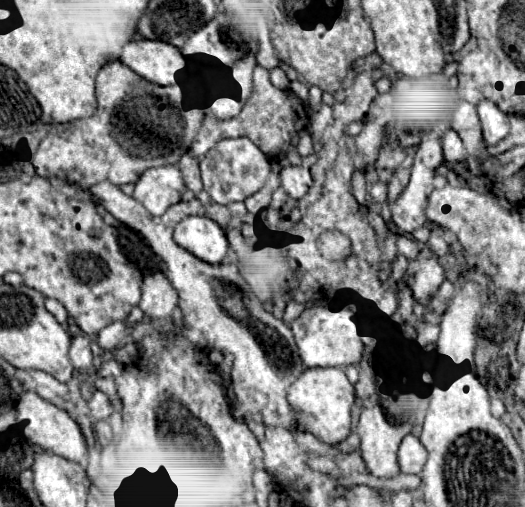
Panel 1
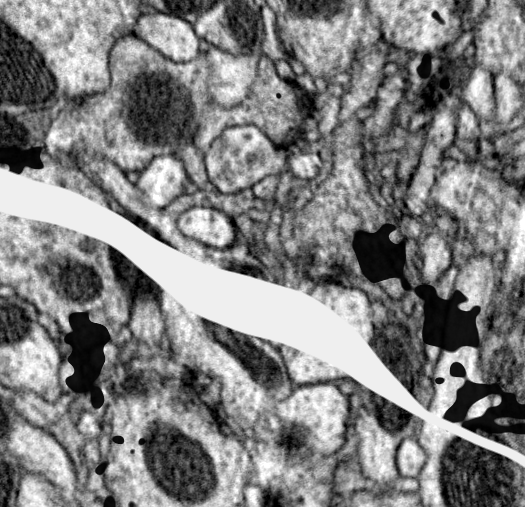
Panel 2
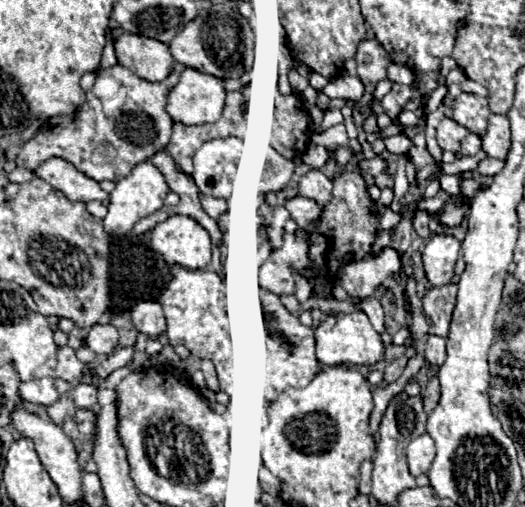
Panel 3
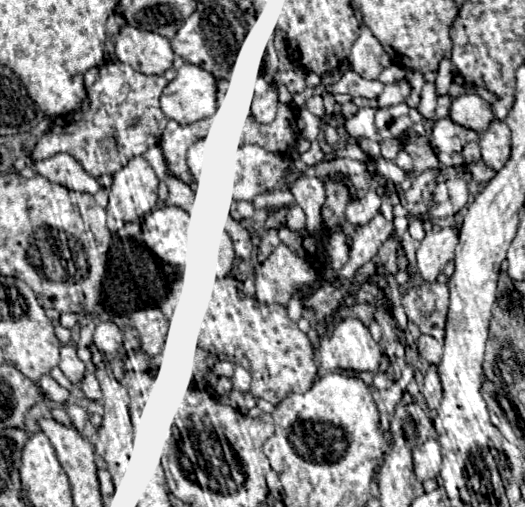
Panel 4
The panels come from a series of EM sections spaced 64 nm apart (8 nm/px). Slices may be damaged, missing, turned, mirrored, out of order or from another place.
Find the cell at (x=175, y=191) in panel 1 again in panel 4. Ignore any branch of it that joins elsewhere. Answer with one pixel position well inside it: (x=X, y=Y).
(x=134, y=192)

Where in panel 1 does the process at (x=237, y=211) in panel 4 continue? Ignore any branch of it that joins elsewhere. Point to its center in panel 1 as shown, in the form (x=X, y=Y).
(x=215, y=298)

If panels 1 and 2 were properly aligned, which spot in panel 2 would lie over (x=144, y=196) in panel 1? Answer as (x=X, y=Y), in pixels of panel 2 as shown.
(x=149, y=186)

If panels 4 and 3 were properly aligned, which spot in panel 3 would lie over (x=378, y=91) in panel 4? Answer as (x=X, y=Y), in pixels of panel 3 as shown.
(x=383, y=89)

